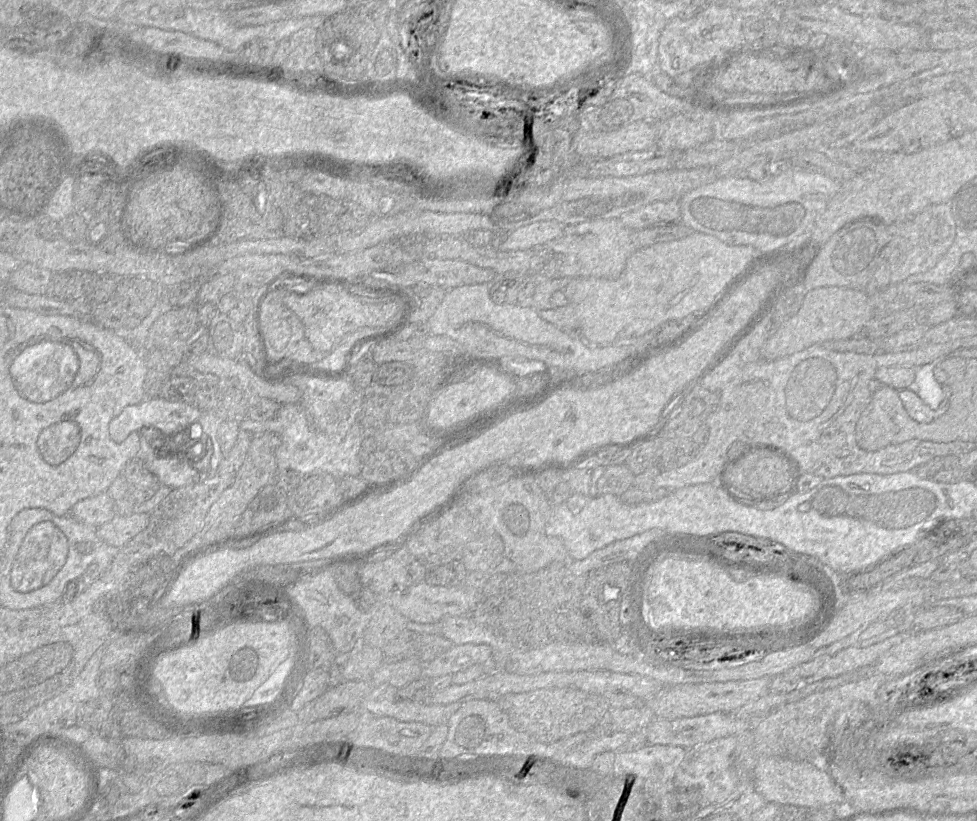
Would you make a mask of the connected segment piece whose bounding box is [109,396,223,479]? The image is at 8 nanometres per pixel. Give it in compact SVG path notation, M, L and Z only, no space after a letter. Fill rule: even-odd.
M147 397L142 402L130 405L111 420L109 423L109 434L116 443L122 443L132 432L141 432L142 435L150 429L154 435L160 437L160 432L164 435L174 437L173 434L183 433L190 440L195 440L203 444L203 457L198 459L193 457L193 468L196 468L196 474L202 476L202 479L212 477L223 456L218 440L215 441L215 432L217 433L220 420L214 412L204 412L196 408L191 403L173 402L161 397Z

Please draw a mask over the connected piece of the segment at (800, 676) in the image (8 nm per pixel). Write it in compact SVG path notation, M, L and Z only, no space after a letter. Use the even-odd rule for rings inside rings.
M899 633L883 642L868 647L850 646L833 655L819 656L772 677L770 680L770 692L791 692L816 681L834 678L845 673L858 672L858 670L864 668L870 668L880 657L891 648L900 644L909 635L910 633Z

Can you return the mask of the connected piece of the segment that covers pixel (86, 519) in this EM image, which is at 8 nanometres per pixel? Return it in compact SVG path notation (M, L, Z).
M107 492L77 502L70 516L93 527L100 527L115 517L114 502Z

